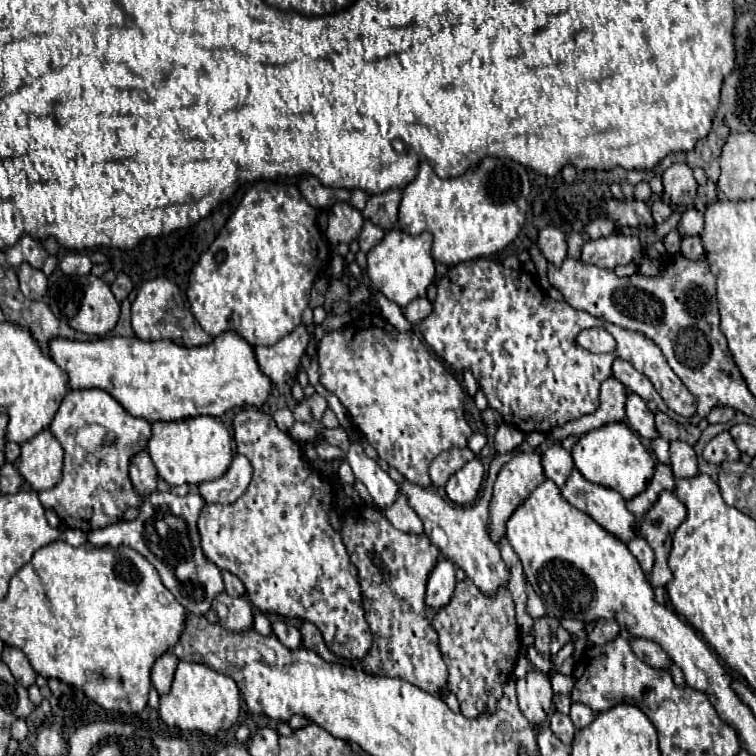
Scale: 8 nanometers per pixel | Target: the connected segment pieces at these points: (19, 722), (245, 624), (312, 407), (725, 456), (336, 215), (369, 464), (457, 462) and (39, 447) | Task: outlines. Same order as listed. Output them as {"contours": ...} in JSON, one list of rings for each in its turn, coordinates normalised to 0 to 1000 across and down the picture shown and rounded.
{"contours":[[[[21,951],[16,956],[16,978],[21,978],[24,983],[29,983],[37,975],[37,959],[32,951]]],[[[294,784],[288,795],[296,795],[302,803],[302,816],[291,821],[296,832],[323,835],[333,829],[333,800],[325,790],[304,790],[302,784]]],[[[402,528],[392,536],[389,541],[389,554],[392,557],[418,557],[426,552],[426,546],[431,544],[434,533],[431,528]]],[[[952,573],[950,578],[944,578],[929,599],[931,610],[952,615],[958,610],[979,610],[979,597],[974,591],[974,586],[968,583],[966,573]]],[[[444,269],[437,274],[437,282],[434,282],[431,311],[439,321],[447,321],[447,319],[463,321],[474,316],[479,306],[479,295],[481,295],[481,287],[474,276],[463,274],[460,269]]],[[[463,575],[463,594],[460,594],[458,610],[463,612],[471,634],[479,636],[489,649],[497,671],[511,673],[526,660],[526,642],[513,631],[511,623],[503,620],[497,610],[484,604],[484,599],[474,589],[474,583],[468,583],[466,575]]],[[[619,591],[616,594],[595,594],[595,597],[582,599],[569,615],[569,634],[571,634],[571,639],[577,644],[587,642],[598,626],[603,626],[614,612],[619,612],[627,604],[630,604],[630,599],[622,597]]],[[[58,567],[34,586],[29,586],[26,612],[21,610],[19,615],[24,618],[32,636],[42,642],[45,649],[61,649],[79,636],[82,607],[82,589],[66,567]]]]}

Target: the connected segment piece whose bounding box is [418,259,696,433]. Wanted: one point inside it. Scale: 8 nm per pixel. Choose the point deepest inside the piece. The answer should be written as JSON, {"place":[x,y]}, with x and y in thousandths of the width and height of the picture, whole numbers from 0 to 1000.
{"place":[689,458]}

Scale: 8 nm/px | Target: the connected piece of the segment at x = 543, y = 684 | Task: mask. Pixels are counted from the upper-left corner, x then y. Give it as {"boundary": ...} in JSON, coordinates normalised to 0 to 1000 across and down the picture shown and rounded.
{"boundary":[[[704,885],[690,898],[683,901],[683,914],[685,914],[685,933],[693,948],[706,962],[720,956],[730,938],[730,909],[725,893],[712,885]]]}

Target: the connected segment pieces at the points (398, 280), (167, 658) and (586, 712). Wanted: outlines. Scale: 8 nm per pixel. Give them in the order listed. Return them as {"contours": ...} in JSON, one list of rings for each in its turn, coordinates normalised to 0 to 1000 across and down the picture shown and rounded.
{"contours":[[[[526,300],[513,303],[508,316],[487,335],[489,372],[503,388],[508,388],[516,398],[529,403],[532,409],[545,396],[563,390],[563,382],[574,372],[574,364],[577,364],[577,353],[571,343],[571,308],[566,306],[548,313]]],[[[217,864],[214,869],[206,872],[204,882],[201,882],[201,909],[214,919],[225,911],[228,906],[228,896],[235,880],[235,869],[230,864]]],[[[757,930],[754,951],[757,951],[757,956],[762,959],[762,964],[770,964],[770,962],[775,962],[775,959],[783,956],[786,943],[783,943],[783,938],[780,938],[778,933],[772,933],[772,930]]]]}

